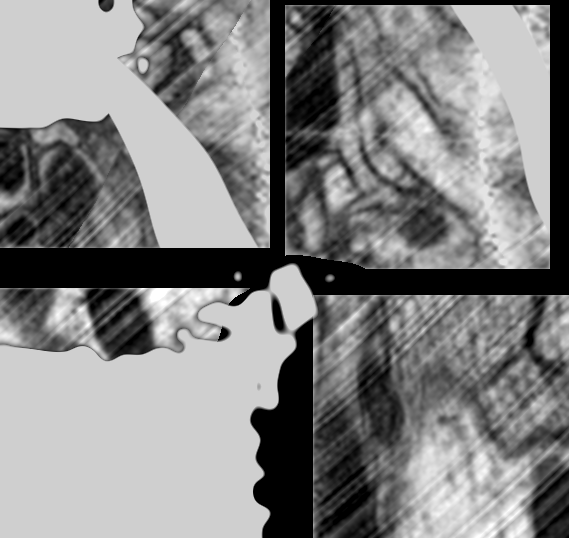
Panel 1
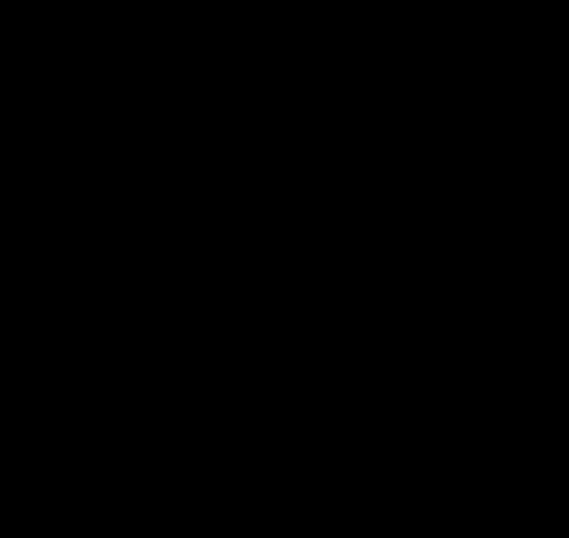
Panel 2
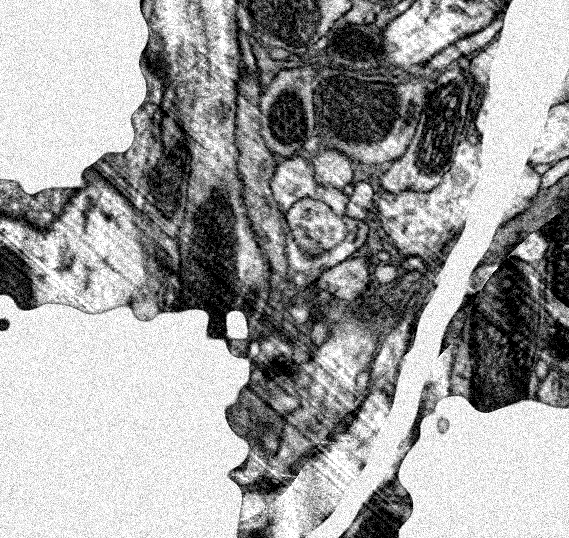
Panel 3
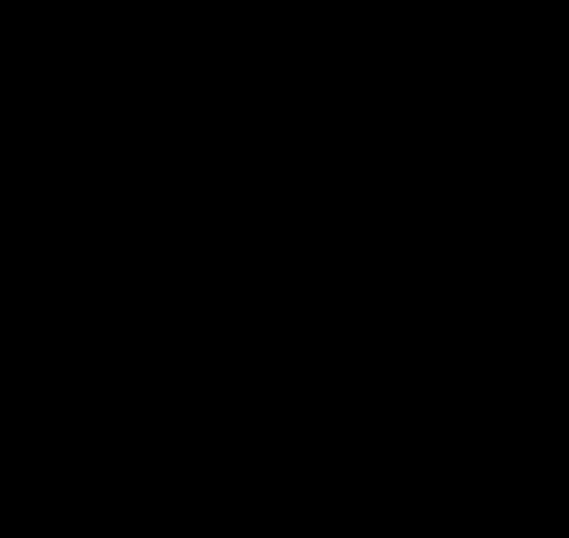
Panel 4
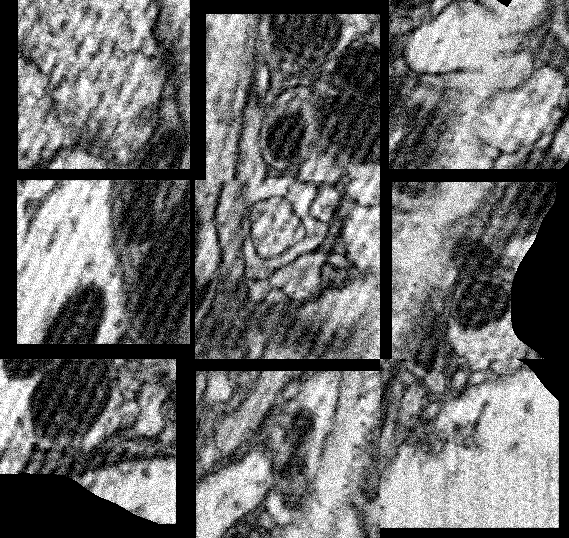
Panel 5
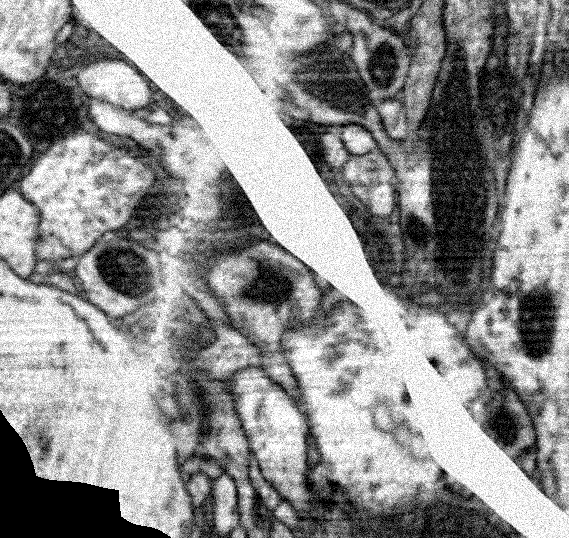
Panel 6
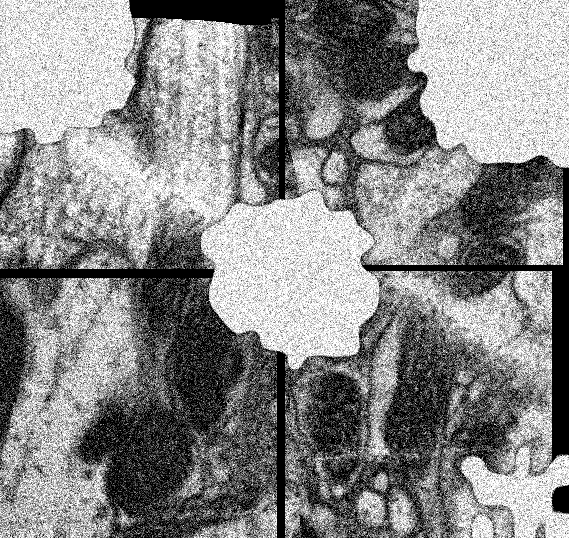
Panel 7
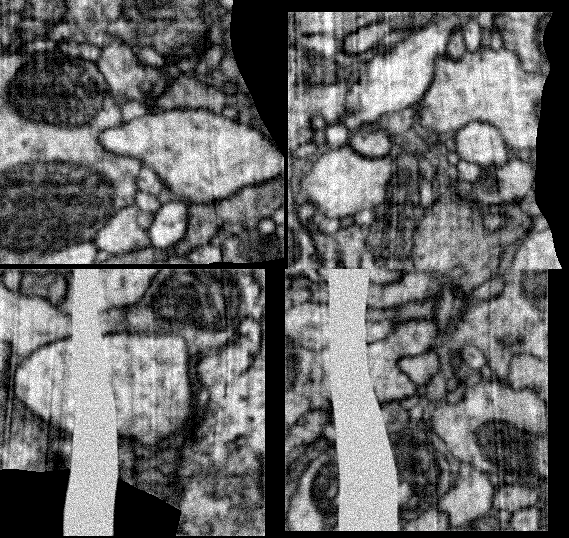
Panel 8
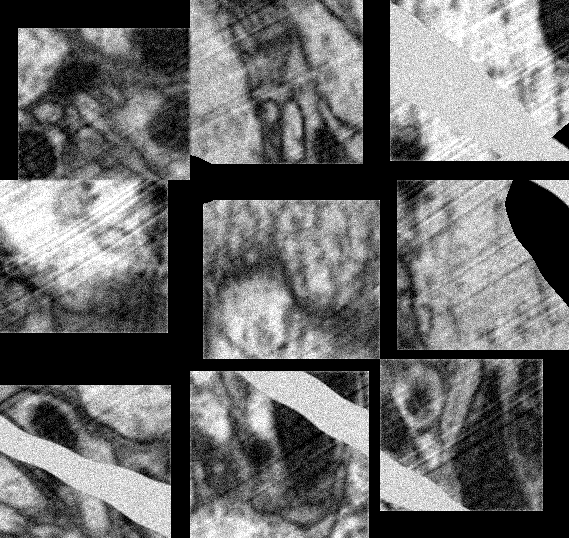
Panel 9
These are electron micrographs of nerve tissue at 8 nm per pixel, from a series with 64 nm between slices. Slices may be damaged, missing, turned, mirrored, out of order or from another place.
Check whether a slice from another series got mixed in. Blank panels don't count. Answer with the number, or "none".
8

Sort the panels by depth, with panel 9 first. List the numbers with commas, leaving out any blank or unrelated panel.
9, 6, 1, 3, 5, 7

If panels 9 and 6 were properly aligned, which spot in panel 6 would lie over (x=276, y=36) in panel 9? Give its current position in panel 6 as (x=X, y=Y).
(x=208, y=408)

